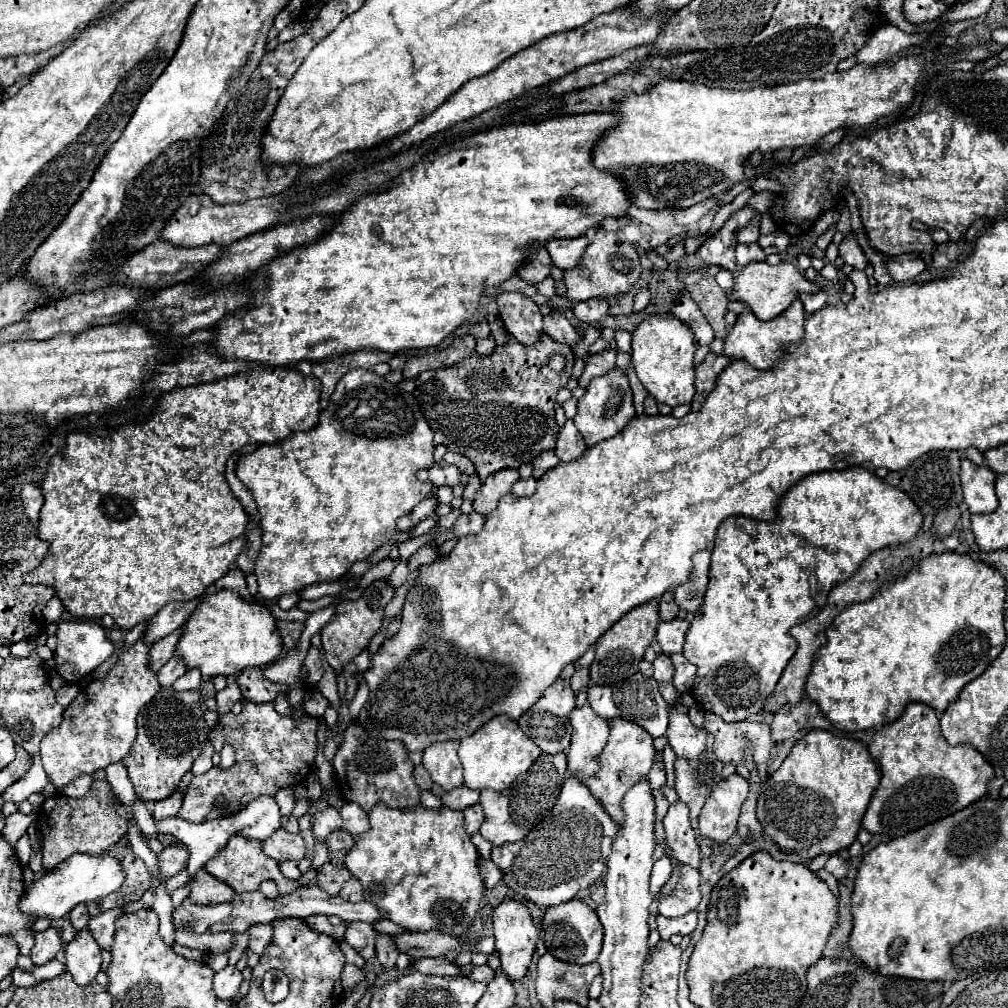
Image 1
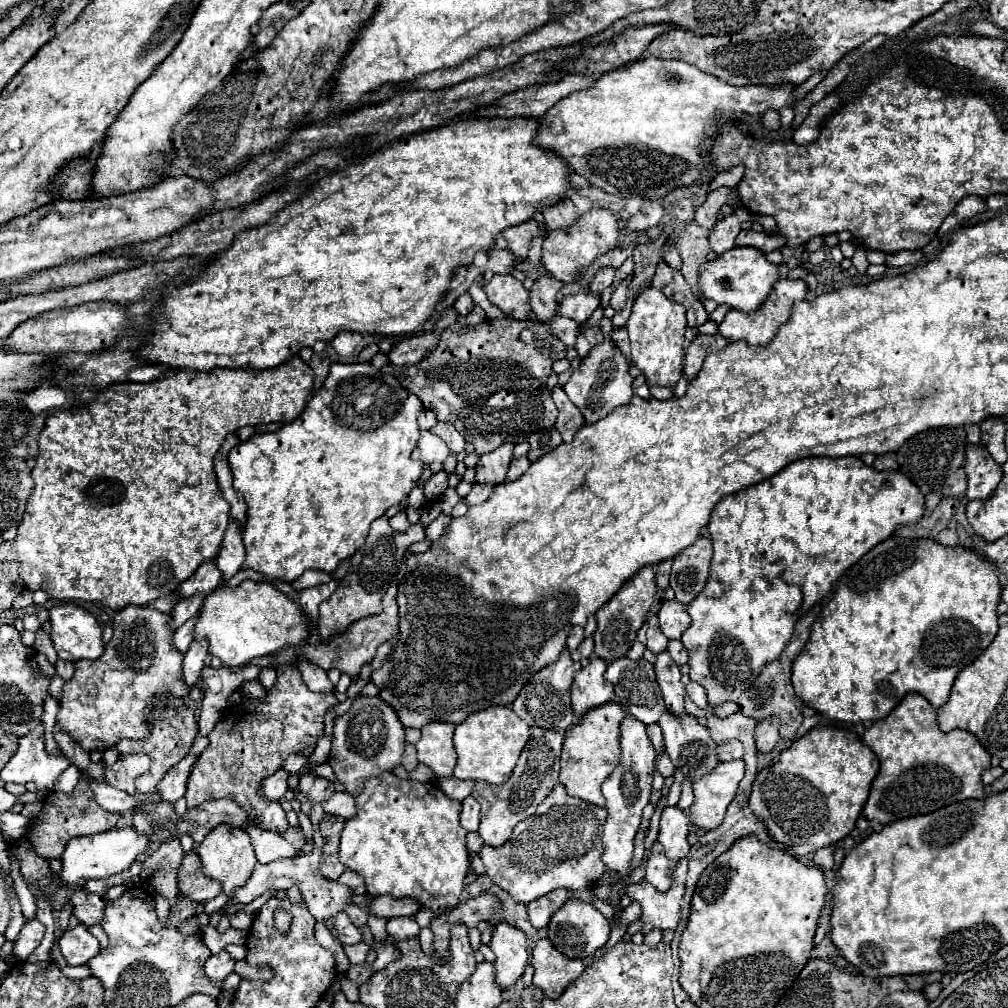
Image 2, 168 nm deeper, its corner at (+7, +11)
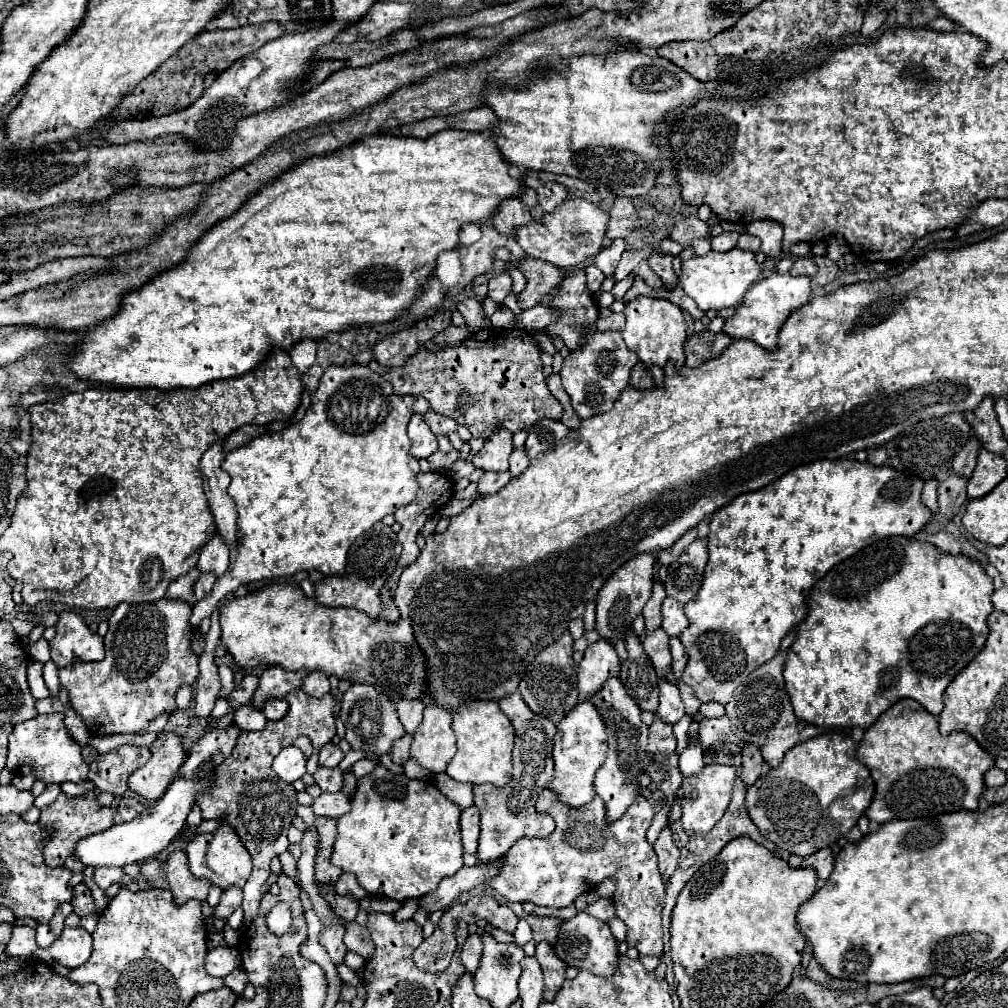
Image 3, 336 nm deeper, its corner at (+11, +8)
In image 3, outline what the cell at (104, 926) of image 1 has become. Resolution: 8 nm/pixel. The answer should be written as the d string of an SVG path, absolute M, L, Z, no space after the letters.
M80 883L74 887L74 899L72 899L72 905L74 905L74 913L78 913L80 917L86 917L90 913L94 913L94 899L92 899L92 893L90 889L86 887L86 883Z

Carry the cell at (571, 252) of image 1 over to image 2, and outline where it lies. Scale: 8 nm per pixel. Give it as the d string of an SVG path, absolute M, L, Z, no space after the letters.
M562 200L558 206L546 208L542 216L546 222L546 230L568 230L580 218L580 212L572 200Z

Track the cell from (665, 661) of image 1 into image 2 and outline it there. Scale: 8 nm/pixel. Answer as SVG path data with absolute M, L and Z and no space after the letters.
M652 614L648 618L648 644L646 648L652 652L652 654L660 654L666 650L668 646L668 638L660 632L660 626L658 626L658 620L656 620L656 614Z

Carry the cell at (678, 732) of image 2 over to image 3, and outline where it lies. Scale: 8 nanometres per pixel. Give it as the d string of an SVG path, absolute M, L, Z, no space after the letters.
M658 681L660 689L660 705L658 705L658 717L664 723L676 725L684 717L684 705L680 701L678 687L672 681Z

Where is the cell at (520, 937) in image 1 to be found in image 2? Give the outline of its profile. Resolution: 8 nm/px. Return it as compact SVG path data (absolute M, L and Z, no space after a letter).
M498 922L492 930L492 942L490 948L496 954L496 982L502 988L512 986L526 968L528 962L528 938L522 930L516 926L510 926L506 922Z

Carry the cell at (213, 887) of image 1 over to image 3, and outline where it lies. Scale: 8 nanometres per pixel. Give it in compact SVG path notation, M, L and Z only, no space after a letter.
M172 851L170 857L164 863L164 873L170 885L170 891L174 895L176 905L184 905L190 899L204 901L208 897L210 881L204 881L200 877L194 877L188 869L188 859L184 851Z

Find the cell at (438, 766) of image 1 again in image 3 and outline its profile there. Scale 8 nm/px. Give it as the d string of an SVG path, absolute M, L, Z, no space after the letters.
M426 705L424 719L412 735L410 755L434 773L442 773L456 753L456 737L450 725L450 711L440 709L438 705Z

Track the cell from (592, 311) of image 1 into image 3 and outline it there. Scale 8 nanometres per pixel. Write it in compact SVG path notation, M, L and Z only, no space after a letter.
M617 238L612 241L612 245L604 247L596 257L594 257L594 265L606 273L606 277L614 275L614 269L620 261L620 255L626 251L626 241L622 238Z

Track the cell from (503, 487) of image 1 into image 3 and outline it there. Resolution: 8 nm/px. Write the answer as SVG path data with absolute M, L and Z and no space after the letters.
M496 429L496 433L488 437L484 447L474 455L474 465L484 471L506 471L512 449L512 433L508 429Z

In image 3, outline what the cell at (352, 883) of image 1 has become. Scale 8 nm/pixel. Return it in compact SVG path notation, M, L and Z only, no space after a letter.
M342 873L342 875L338 877L338 881L334 883L334 887L336 887L336 891L338 891L340 895L354 897L356 901L360 901L362 897L368 895L366 889L362 889L360 883L356 881L356 875L352 875L352 873Z

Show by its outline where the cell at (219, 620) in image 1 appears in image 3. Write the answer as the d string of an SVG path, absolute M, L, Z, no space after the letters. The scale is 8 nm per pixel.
M274 583L274 585L268 585L268 587L262 587L254 593L248 593L246 597L242 599L230 599L222 609L220 609L220 625L222 625L222 641L226 643L228 651L232 653L234 661L240 665L240 667L270 667L270 665L280 665L282 669L286 671L302 671L302 669L308 669L308 671L322 671L326 673L328 677L334 675L338 679L346 679L350 683L368 683L372 685L380 695L388 697L392 703L400 701L400 699L416 699L416 701L422 701L428 693L426 693L426 657L424 657L424 651L420 649L420 645L416 645L416 637L412 633L412 621L408 619L398 619L394 623L388 623L388 621L380 621L380 619L370 619L366 613L362 611L356 611L356 609L350 609L350 607L326 607L326 605L320 605L318 601L314 601L314 597L306 597L302 593L302 589L296 585L288 585L288 583Z

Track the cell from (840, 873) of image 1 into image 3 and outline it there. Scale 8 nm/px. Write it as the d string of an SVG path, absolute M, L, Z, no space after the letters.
M824 847L824 849L820 849L818 853L804 857L802 865L816 869L818 877L820 877L822 881L826 881L826 879L830 877L832 869L834 869L834 855L832 855L832 849L830 849L830 847Z

